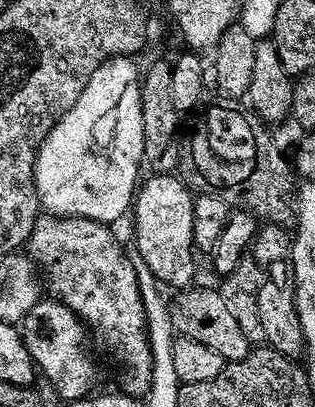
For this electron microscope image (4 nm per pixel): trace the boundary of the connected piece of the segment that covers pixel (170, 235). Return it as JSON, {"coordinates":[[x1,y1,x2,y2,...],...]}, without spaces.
{"coordinates":[[154,173,139,182,135,198,130,206,130,217,136,220,136,253,146,259,146,267,160,282,172,291,189,288,196,273,194,239,193,190,179,176,170,173]]}

